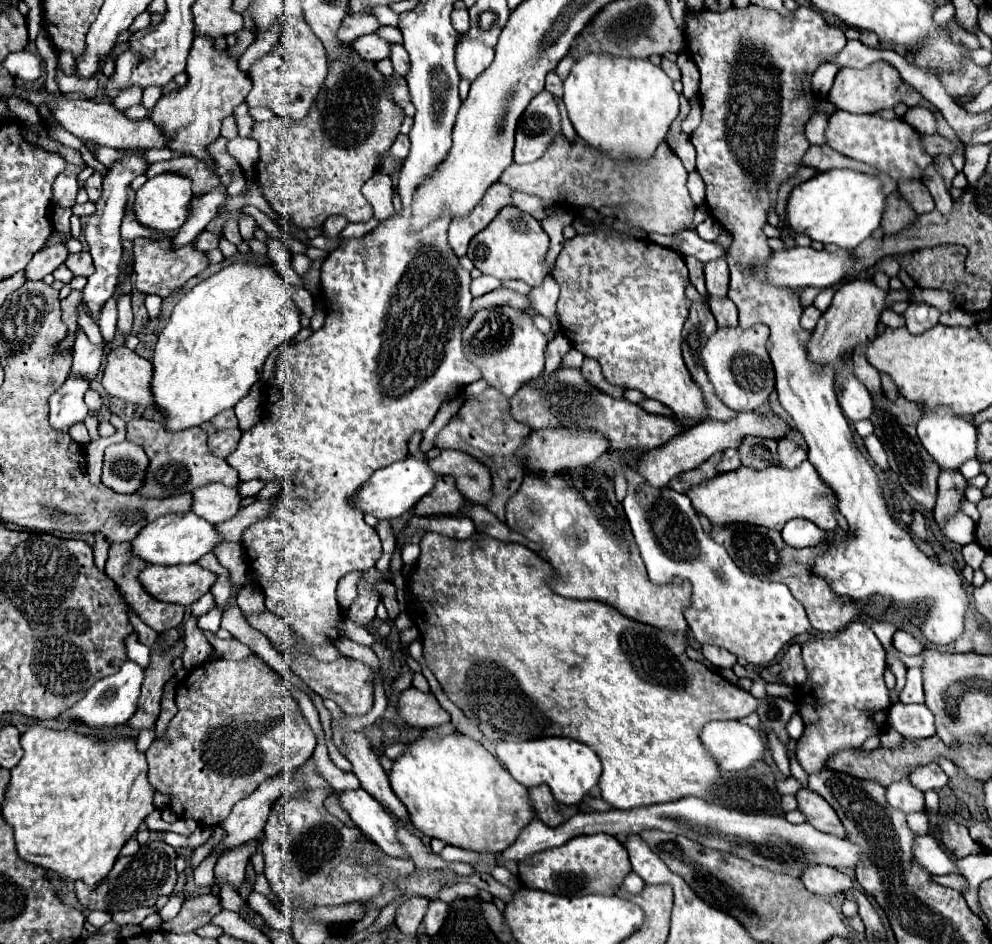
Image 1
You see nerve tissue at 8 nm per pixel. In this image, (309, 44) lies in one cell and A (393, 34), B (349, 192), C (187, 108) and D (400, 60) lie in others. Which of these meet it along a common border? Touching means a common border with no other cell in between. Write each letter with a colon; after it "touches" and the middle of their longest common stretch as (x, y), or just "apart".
A: apart
B: touches (311, 105)
C: touches (250, 88)
D: apart

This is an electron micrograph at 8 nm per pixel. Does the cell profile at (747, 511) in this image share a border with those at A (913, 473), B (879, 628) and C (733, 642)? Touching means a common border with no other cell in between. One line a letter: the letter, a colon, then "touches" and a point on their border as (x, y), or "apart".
A: apart
B: apart
C: touches (691, 504)

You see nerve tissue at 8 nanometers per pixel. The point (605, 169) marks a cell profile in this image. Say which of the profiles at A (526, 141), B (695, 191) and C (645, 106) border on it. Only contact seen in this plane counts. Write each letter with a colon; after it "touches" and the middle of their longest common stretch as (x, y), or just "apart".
A: touches (540, 156)
B: touches (689, 192)
C: touches (619, 158)

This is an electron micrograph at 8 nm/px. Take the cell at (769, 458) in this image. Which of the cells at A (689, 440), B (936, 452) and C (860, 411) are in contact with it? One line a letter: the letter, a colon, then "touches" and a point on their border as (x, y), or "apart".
A: touches (755, 436)
B: apart
C: apart

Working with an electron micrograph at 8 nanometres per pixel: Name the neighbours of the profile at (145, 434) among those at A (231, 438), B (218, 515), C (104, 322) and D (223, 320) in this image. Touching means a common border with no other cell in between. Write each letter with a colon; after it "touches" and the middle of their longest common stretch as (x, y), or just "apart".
A: touches (211, 451)
B: touches (215, 482)
C: apart
D: touches (179, 429)

